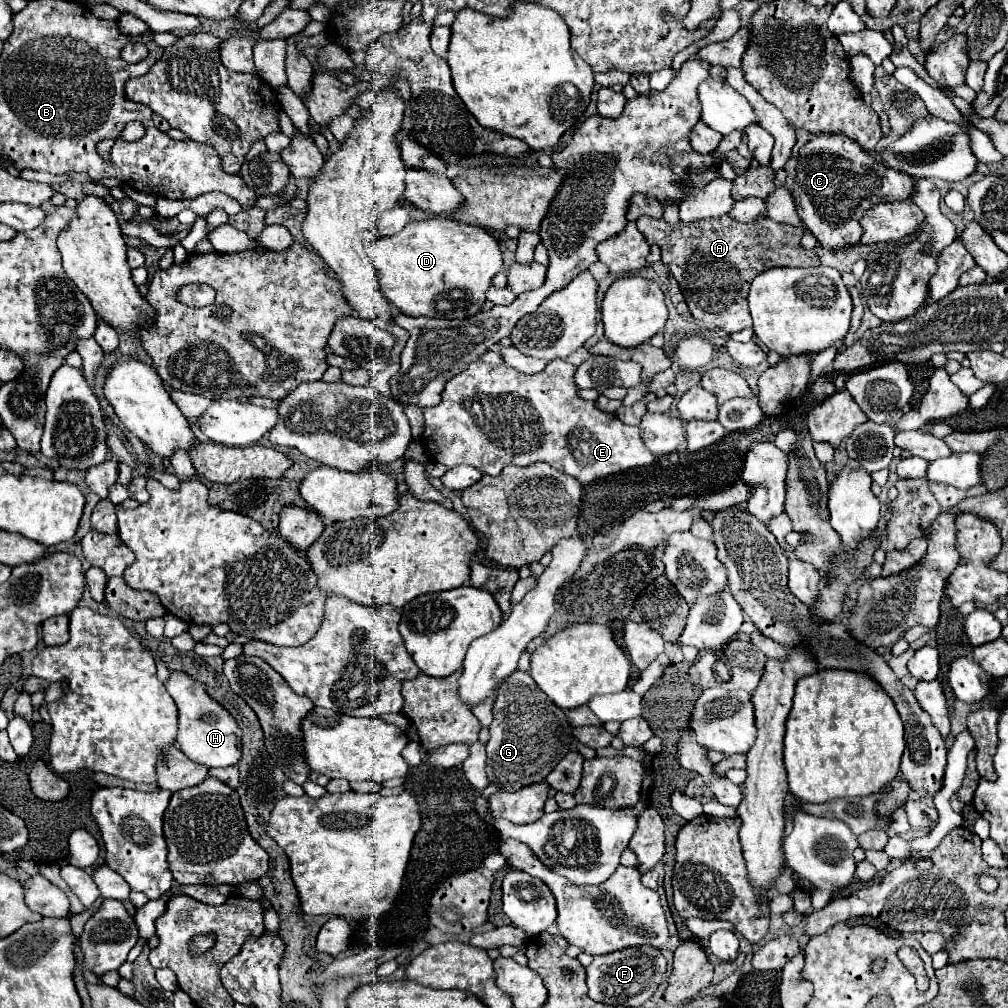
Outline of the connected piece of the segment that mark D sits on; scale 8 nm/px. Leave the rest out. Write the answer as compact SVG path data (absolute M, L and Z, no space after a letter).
M428 219L408 223L400 233L380 237L374 241L374 263L378 269L384 297L402 313L412 317L448 317L464 319L478 313L486 301L486 289L492 277L502 269L502 251L498 239L494 239L482 227L456 223L450 219Z

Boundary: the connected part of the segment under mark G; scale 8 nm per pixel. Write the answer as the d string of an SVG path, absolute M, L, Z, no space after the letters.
M514 671L502 681L496 703L492 709L494 721L490 725L490 741L486 743L486 773L488 787L482 791L490 797L496 791L518 791L536 781L544 781L546 775L572 751L574 735L564 713L540 693L532 677L522 671Z

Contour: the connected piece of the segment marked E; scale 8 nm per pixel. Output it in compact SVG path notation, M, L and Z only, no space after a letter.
M476 361L464 373L446 383L442 401L436 407L423 409L423 415L426 431L422 436L430 441L424 444L432 451L432 457L448 469L456 465L472 465L484 475L498 475L506 465L526 467L544 461L578 479L580 483L590 483L618 471L646 467L654 461L652 453L642 443L638 427L624 425L616 415L600 411L594 401L584 401L578 395L578 387L574 383L574 365L566 361L552 361L542 373L536 375L518 373L504 363L488 365Z

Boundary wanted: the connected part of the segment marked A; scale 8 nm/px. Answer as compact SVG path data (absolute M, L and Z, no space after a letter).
M724 215L676 229L666 221L652 217L640 217L636 223L648 243L660 245L662 263L676 277L692 317L720 327L726 333L752 327L752 317L748 313L746 301L748 287L752 279L764 269L816 267L820 263L812 251L800 247L804 229L776 223L768 217L760 217L760 221L752 223L740 223L730 215Z

